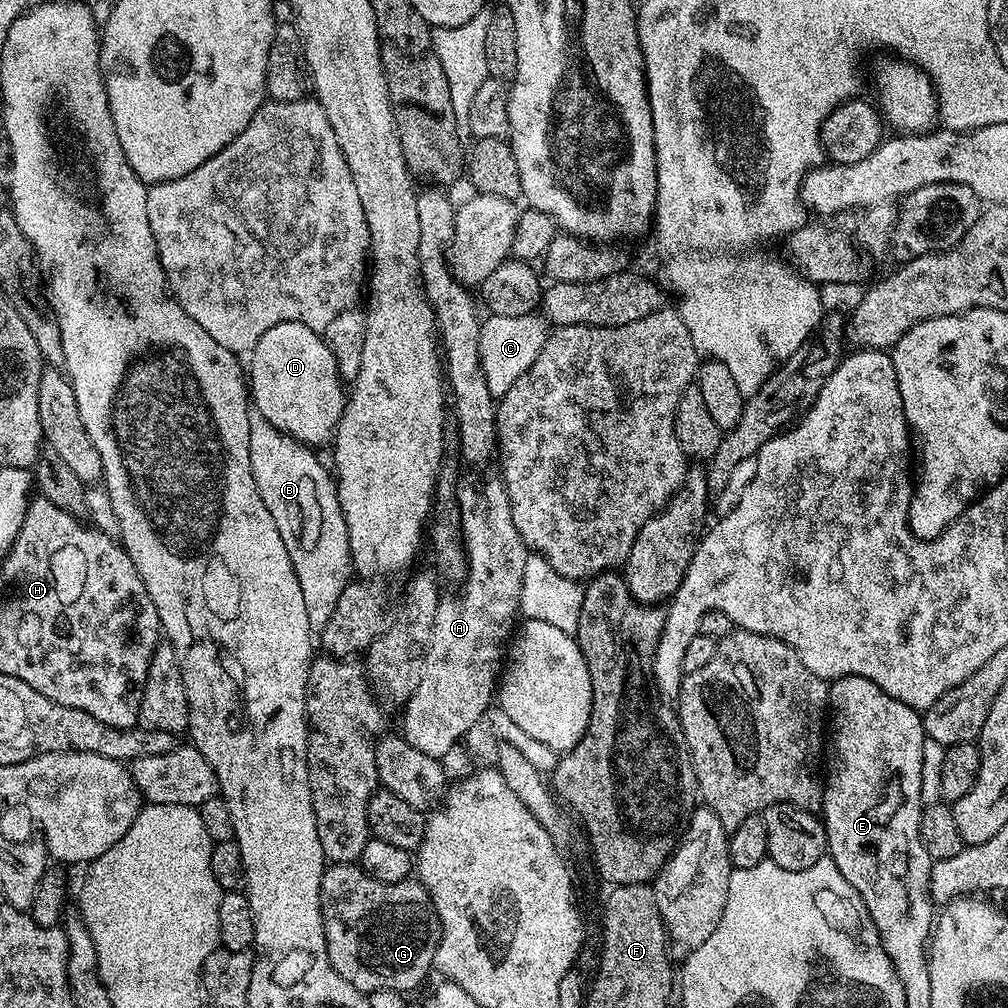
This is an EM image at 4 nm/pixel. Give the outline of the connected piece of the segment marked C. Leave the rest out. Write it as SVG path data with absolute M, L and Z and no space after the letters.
M487 315L479 330L479 356L481 372L486 378L487 389L493 398L504 396L514 384L533 365L541 353L548 334L544 332L546 322L541 315Z

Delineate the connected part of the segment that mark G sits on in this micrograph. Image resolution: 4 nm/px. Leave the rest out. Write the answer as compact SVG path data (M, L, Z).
M329 863L320 879L320 914L328 918L334 913L334 922L325 921L324 937L326 942L332 940L332 952L328 960L350 986L359 992L369 994L376 991L394 990L409 994L431 973L436 958L436 947L440 945L440 919L436 907L432 904L430 894L419 879L409 878L396 884L383 884L376 880L355 863Z

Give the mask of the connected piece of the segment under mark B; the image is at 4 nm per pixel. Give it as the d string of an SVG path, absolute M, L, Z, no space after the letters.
M259 411L251 413L252 477L262 502L266 502L266 510L270 510L278 526L278 534L282 534L282 542L286 542L298 586L302 586L302 599L306 601L306 618L310 618L312 629L321 630L334 614L343 588L350 583L354 561L348 545L348 523L336 495L333 473L320 465L312 451L283 428L274 427Z

